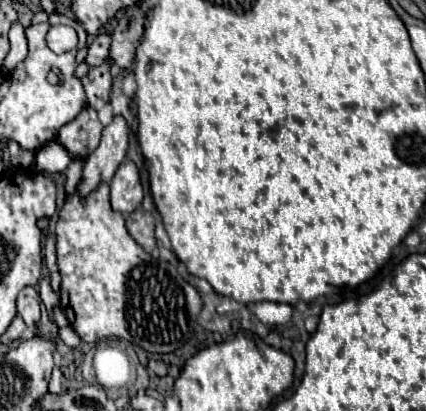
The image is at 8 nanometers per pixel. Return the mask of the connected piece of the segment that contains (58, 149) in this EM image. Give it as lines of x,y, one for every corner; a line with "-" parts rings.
58,141
48,142
35,154
35,160
27,172
43,172
43,174
57,174
64,172
71,158
67,156
65,148

